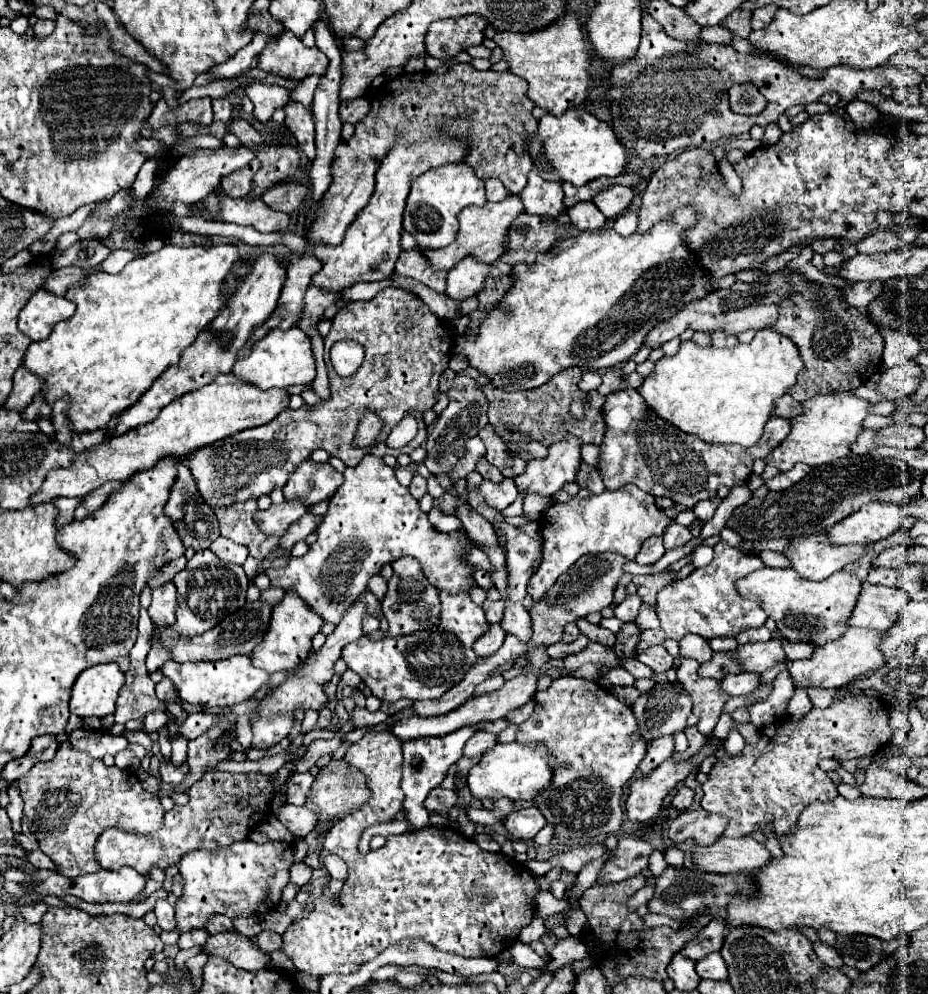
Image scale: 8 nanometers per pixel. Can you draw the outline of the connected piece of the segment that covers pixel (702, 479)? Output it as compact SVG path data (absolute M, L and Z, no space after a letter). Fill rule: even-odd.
M633 388L609 394L607 402L603 406L603 418L605 418L607 430L605 430L605 438L601 442L601 460L599 460L597 468L601 470L605 486L609 490L617 490L625 484L635 484L653 496L667 496L685 508L693 508L697 502L711 498L713 494L717 494L717 486L721 486L721 484L733 488L737 484L747 482L747 478L751 476L751 470L753 470L753 462L757 458L769 456L791 432L789 420L773 416L765 424L765 432L763 432L761 440L751 448L731 446L731 444L707 444L701 438L685 434L683 430L675 428L671 422L661 420L661 416L649 408L649 404L639 394L639 390L633 390Z

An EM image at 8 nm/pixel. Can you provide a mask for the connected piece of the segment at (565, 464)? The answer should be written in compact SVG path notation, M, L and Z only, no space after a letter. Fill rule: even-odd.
M571 434L549 446L547 458L527 462L527 470L515 478L515 484L527 492L551 496L567 482L575 482L581 464L581 446Z

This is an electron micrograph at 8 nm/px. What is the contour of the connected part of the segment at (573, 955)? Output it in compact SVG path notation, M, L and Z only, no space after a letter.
M567 938L567 940L557 940L555 948L551 950L551 964L549 968L557 970L569 962L575 962L575 960L593 960L593 956L589 954L589 946L583 944L583 942L575 942L575 938Z

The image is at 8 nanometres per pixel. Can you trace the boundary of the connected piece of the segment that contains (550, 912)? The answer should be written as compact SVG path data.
M539 891L535 896L536 913L545 919L560 913L572 903L569 897L558 900L549 891Z

